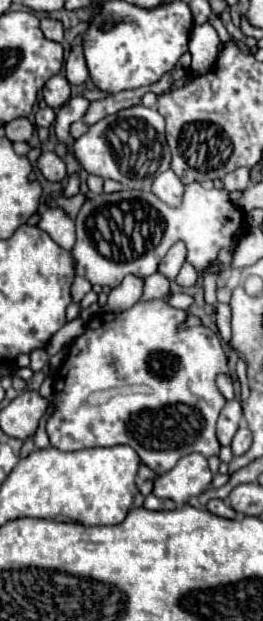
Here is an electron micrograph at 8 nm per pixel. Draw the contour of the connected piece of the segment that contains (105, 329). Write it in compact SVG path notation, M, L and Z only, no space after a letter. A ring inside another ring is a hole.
M169 296L163 298L163 300L151 300L151 302L137 302L133 308L129 310L123 310L123 312L101 312L97 314L85 328L85 332L71 344L69 348L69 354L67 354L67 360L63 362L63 366L59 368L57 376L55 376L55 384L53 384L53 404L55 404L55 414L47 420L47 436L51 440L51 446L63 450L63 452L75 452L75 450L83 450L83 448L97 448L97 446L103 446L103 448L109 448L109 446L117 446L117 444L127 444L131 446L143 464L147 464L157 476L169 472L177 460L189 452L201 452L205 454L205 458L213 456L213 454L219 454L219 442L215 438L215 422L219 418L219 412L225 404L225 398L221 396L217 384L215 384L215 378L219 374L225 374L229 372L229 366L227 366L227 356L221 348L221 342L219 342L219 336L205 328L205 326L193 326L193 328L187 328L187 330L177 330L177 322L185 320L185 310L177 310L173 306L167 304Z

